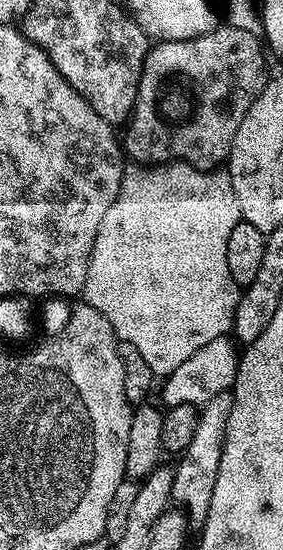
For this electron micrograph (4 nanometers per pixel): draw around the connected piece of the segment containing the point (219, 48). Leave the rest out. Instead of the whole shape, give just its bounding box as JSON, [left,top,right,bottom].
[122,25,266,171]

